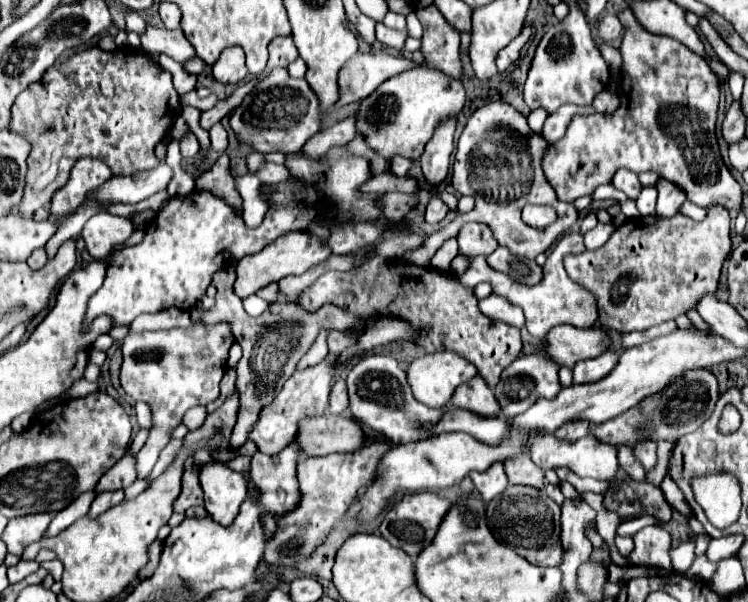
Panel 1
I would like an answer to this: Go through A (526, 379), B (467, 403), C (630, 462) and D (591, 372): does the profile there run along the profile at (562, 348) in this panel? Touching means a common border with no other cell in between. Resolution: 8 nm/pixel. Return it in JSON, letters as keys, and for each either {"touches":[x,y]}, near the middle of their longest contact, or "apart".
{"A":{"touches":[549,357]},"B":"apart","C":"apart","D":{"touches":[590,358]}}

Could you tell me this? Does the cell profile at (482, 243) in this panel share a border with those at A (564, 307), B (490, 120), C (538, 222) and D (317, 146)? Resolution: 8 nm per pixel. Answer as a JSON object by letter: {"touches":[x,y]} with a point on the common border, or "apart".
{"A":{"touches":[477,256]},"B":{"touches":[490,228]},"C":"apart","D":"apart"}

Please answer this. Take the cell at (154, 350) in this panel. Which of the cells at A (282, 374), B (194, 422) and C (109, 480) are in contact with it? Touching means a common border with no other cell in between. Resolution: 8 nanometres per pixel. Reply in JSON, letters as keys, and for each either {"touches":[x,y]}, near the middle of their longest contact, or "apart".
{"A":{"touches":[233,334]},"B":{"touches":[191,407]},"C":{"touches":[136,465]}}

